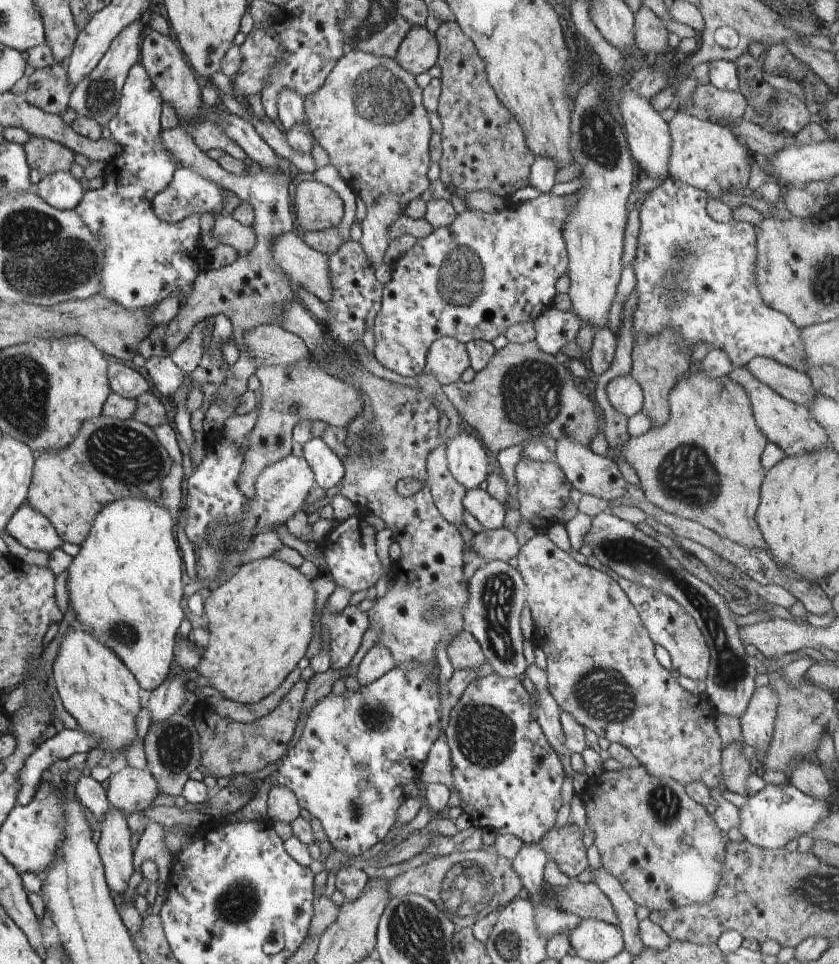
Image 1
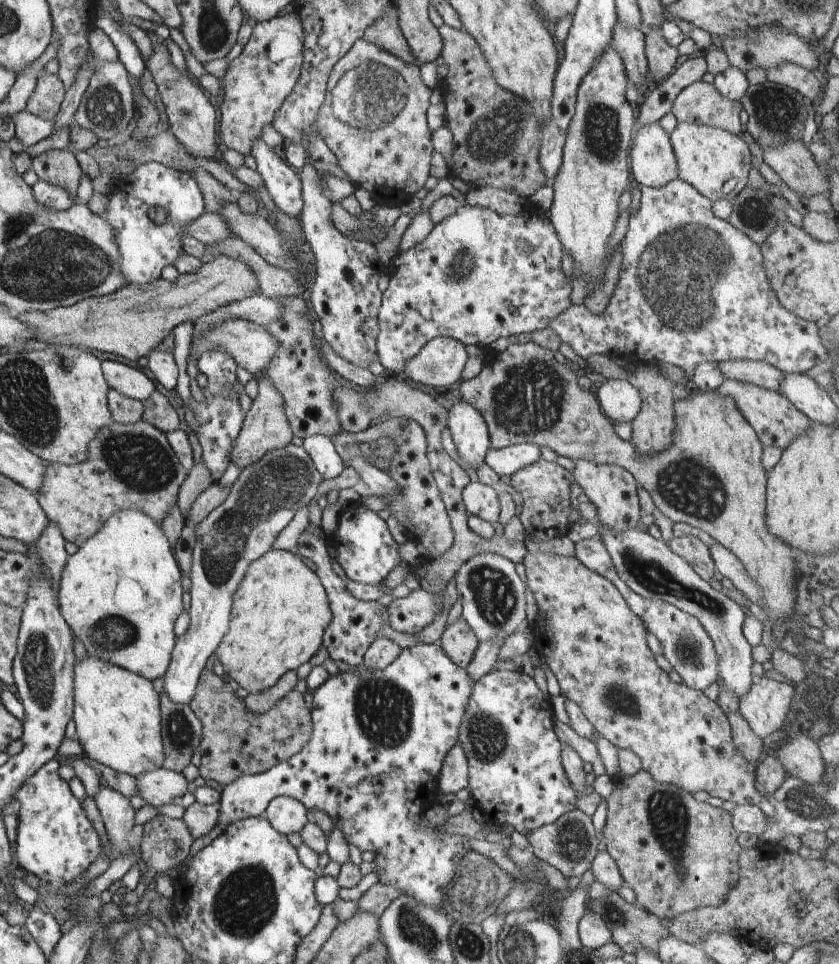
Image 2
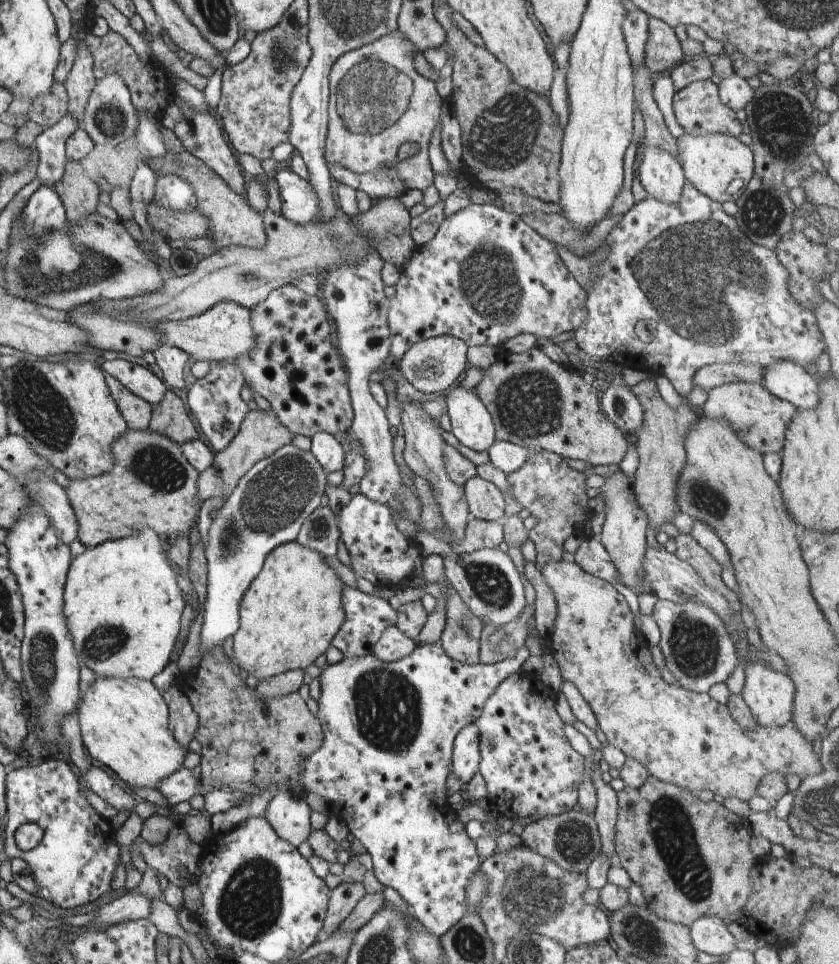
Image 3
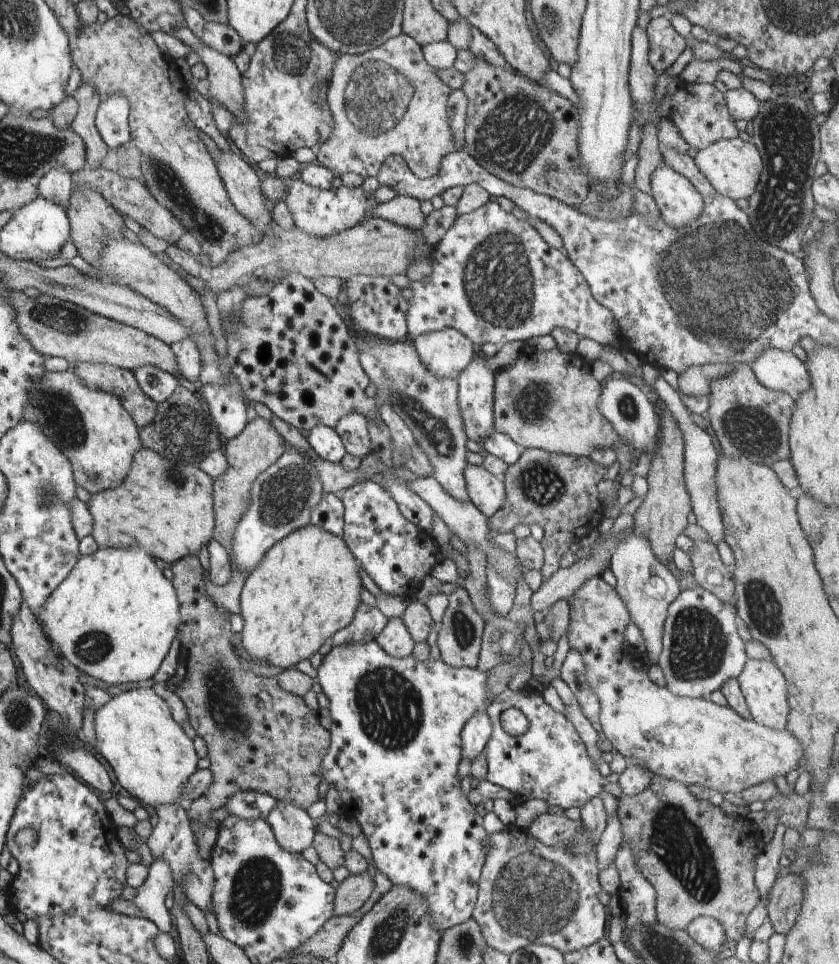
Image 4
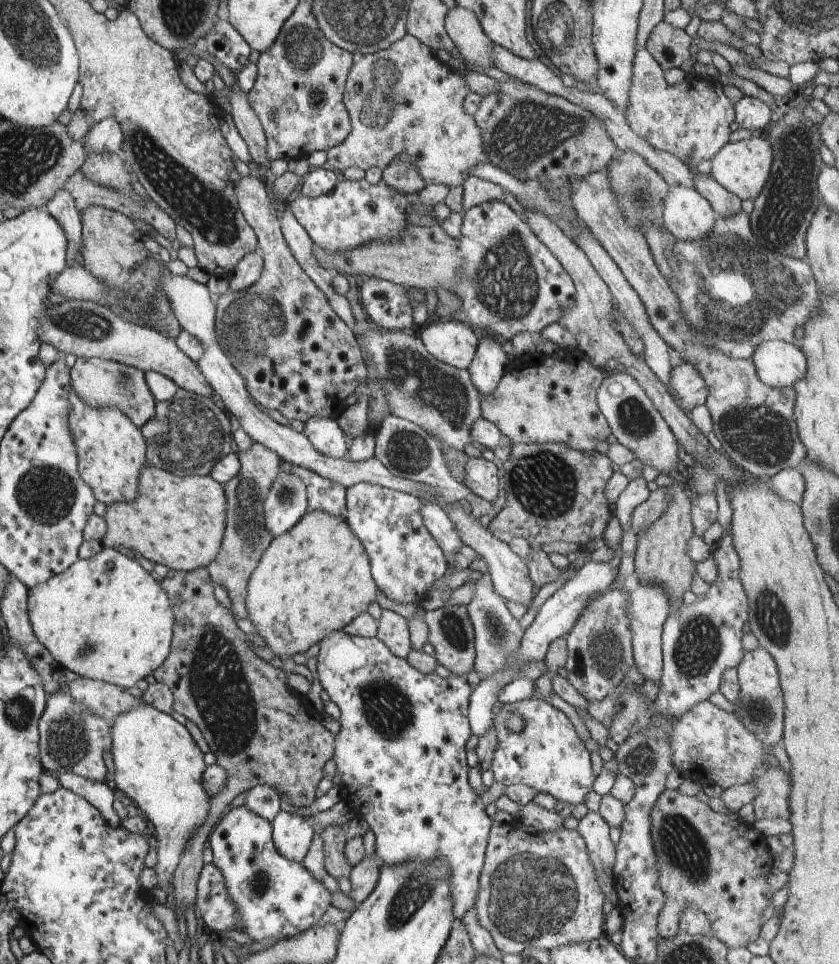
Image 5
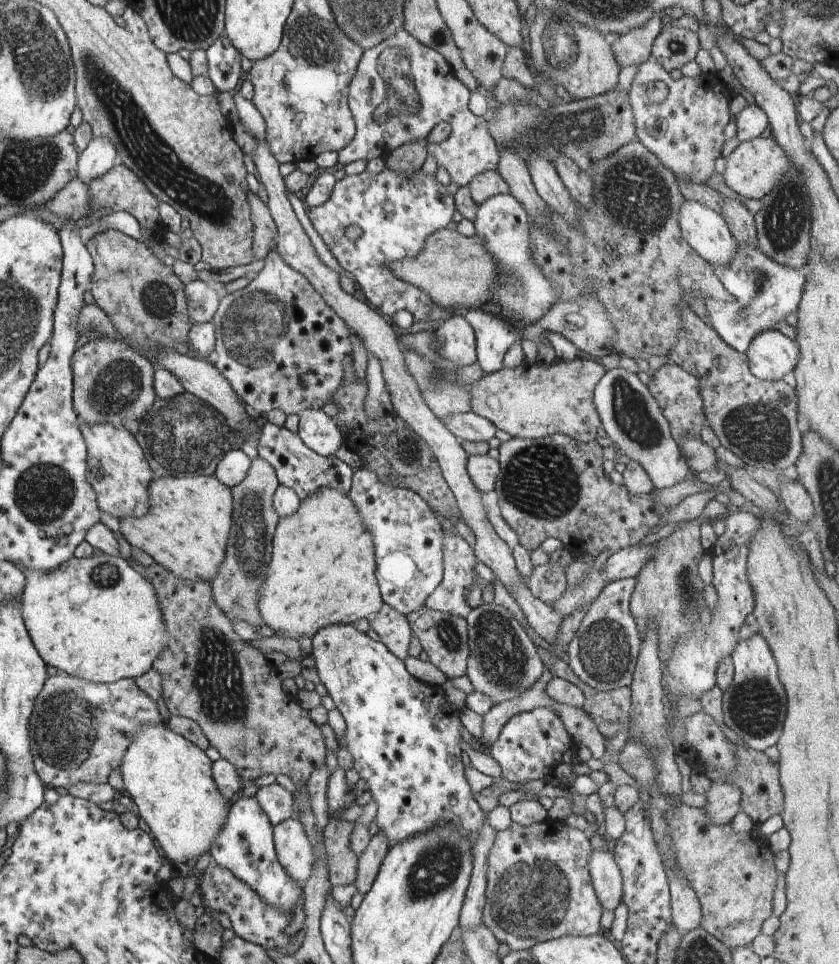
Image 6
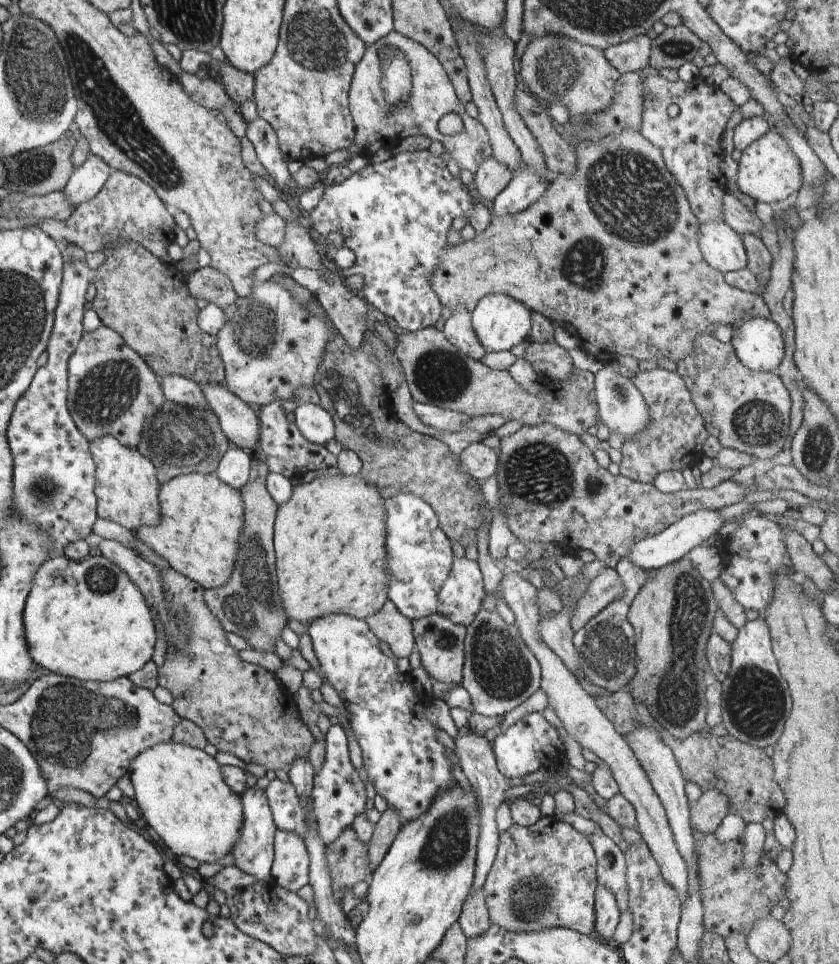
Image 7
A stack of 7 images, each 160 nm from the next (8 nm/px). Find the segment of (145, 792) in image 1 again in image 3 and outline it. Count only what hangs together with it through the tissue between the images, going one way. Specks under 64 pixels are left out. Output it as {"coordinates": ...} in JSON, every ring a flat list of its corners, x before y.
{"coordinates":[[184,766,164,779,158,790,170,804,174,805,194,798,194,795,200,792,199,785,200,782,194,777,192,770]]}

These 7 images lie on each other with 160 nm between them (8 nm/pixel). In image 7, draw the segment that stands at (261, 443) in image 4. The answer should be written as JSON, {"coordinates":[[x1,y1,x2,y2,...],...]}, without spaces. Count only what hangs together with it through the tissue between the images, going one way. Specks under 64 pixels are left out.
{"coordinates":[[266,477,248,482,240,490,240,496,244,504,244,526,238,540,236,563,224,586,204,591,204,602,220,620,226,633,241,636,250,649,274,652,274,643,280,638,280,630,288,625,278,594,273,546,278,506,268,493]]}

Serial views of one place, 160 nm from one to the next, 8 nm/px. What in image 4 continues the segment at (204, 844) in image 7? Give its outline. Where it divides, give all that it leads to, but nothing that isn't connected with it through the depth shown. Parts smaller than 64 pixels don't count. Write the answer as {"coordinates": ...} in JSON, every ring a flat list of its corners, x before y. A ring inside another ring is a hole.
{"coordinates":[[139,687,112,696,107,704,96,709,94,730,96,749,110,763,118,784,128,792,130,797,137,800,142,806,152,806,154,809,164,804,181,802,184,784,196,770,199,770,199,758,194,748,194,742,188,738,183,726,172,718,167,702,153,688],[158,858,149,867,144,884,132,891,129,897,145,919,152,920,164,934,170,934,174,929,172,913,166,909,165,904,166,895,172,888,174,879,170,865,164,858]]}

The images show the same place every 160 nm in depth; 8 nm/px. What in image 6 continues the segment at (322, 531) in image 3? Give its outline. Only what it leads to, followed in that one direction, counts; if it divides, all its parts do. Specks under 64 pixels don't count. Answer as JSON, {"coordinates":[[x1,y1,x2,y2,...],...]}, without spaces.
{"coordinates":[[263,420,263,425,256,435,258,457,266,460,274,468,279,485,294,490,300,501,306,500,318,488,334,488,342,494,349,494,354,470,338,458,316,454,303,444,297,433,290,432,285,426,278,427,267,420]]}

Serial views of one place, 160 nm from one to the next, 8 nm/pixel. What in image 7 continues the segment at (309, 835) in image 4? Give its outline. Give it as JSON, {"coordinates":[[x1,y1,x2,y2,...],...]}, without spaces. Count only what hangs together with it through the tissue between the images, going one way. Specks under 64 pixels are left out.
{"coordinates":[[277,830,272,879,279,889,297,892,309,884,309,856,305,841,296,832]]}

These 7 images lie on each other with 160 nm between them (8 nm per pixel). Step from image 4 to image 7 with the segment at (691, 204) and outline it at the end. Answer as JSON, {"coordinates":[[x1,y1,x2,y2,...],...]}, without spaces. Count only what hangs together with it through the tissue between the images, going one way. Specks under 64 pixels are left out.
{"coordinates":[[725,221,699,224,698,246,709,266,723,276,747,269,747,255,740,234]]}

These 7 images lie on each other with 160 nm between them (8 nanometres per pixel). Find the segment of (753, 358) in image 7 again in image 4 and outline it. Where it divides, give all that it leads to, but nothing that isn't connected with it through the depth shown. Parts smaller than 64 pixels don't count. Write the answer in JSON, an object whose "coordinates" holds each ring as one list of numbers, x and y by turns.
{"coordinates":[[768,348,751,362,756,380,765,388,784,392,796,400,811,385,806,365,793,352]]}

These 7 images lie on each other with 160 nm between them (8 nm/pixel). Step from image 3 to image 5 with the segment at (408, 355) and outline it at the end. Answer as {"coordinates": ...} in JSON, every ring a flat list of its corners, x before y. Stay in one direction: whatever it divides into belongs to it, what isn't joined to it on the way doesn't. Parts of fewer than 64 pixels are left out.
{"coordinates":[[446,318,430,324,420,336,422,344,436,360,452,368,468,369,481,334,458,320]]}

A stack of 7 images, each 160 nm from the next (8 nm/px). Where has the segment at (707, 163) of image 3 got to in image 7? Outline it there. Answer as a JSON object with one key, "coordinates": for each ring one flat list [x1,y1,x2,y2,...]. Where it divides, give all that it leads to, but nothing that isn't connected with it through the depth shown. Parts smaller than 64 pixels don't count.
{"coordinates":[[770,130,742,150,738,162,738,174,735,177,739,190,759,203,782,205,790,203,802,188,802,170,796,154,786,140]]}

